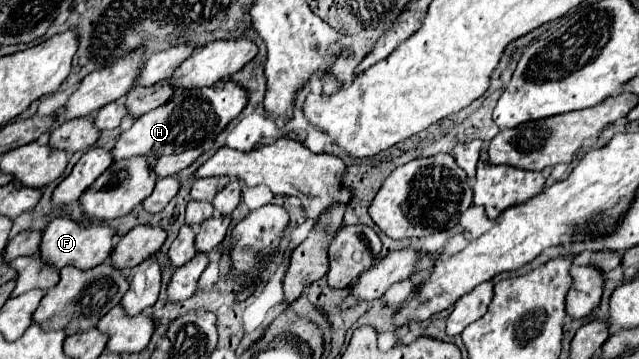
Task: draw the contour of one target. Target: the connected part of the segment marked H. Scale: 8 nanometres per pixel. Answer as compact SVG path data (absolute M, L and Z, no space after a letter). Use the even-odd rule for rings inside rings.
M229 79L219 81L215 87L183 91L161 107L139 117L129 131L121 133L111 149L111 155L115 161L137 155L155 155L155 159L159 159L163 155L175 155L187 149L203 147L205 143L211 143L245 109L247 99L247 91Z

